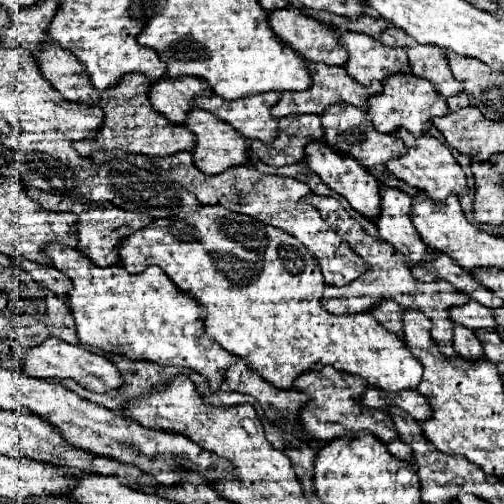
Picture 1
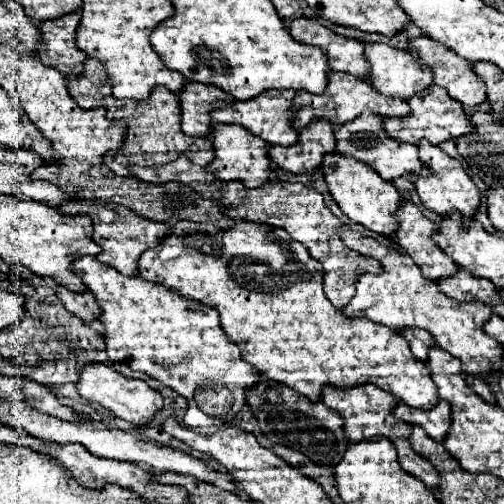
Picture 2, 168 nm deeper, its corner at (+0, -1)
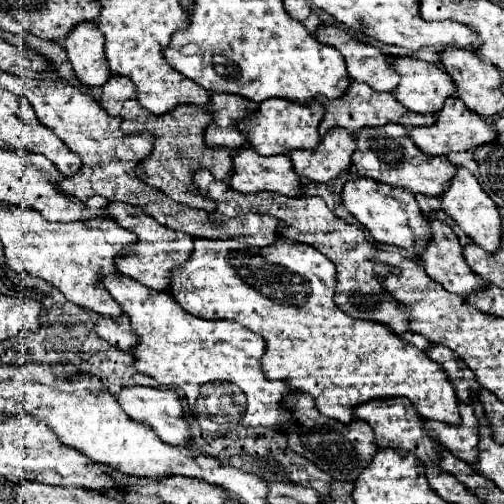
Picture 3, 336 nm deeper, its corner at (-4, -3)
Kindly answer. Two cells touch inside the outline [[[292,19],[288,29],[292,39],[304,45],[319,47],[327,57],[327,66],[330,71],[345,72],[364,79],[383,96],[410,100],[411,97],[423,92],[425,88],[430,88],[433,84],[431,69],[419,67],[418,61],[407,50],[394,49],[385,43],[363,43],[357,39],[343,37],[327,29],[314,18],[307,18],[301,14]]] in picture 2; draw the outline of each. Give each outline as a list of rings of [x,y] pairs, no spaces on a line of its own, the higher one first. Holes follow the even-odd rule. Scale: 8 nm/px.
[[[300,14],[292,19],[288,29],[290,37],[298,43],[319,47],[324,51],[330,71],[345,72],[359,79],[367,79],[370,66],[364,56],[363,42],[338,35],[314,18]]]
[[[364,43],[364,56],[370,66],[366,81],[383,96],[410,100],[411,97],[423,92],[425,88],[430,88],[433,84],[431,69],[419,67],[418,61],[407,50],[394,49],[385,43]]]

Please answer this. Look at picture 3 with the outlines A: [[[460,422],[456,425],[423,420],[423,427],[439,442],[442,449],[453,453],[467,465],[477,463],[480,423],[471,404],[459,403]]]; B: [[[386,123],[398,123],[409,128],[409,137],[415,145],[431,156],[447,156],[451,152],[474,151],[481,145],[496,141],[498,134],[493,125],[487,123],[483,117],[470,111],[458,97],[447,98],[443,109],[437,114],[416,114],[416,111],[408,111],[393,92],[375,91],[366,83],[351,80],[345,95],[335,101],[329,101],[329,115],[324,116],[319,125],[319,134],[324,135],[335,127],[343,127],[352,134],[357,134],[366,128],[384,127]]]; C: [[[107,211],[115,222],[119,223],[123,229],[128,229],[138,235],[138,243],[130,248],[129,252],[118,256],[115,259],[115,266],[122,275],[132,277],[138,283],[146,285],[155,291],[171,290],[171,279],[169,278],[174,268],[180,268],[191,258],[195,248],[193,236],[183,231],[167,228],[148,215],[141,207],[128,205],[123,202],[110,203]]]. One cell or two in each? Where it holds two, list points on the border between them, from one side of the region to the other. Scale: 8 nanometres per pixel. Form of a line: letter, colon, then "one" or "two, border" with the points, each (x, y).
A: one
B: two, border (436, 114), (435, 121), (429, 126), (413, 126), (409, 128)
C: one

